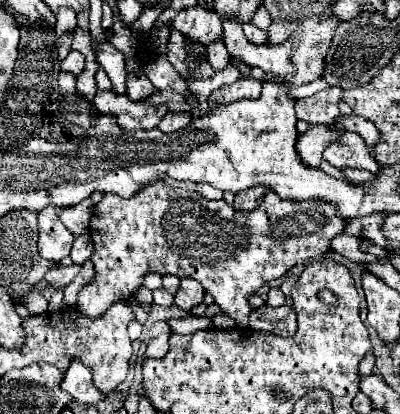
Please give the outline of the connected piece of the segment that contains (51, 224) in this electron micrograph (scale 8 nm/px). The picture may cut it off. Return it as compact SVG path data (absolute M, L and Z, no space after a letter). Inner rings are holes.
M45 208L43 212L39 212L37 220L39 220L39 226L37 226L37 230L39 230L39 240L37 240L39 254L49 262L59 262L65 256L69 256L73 236L59 220L57 210Z

